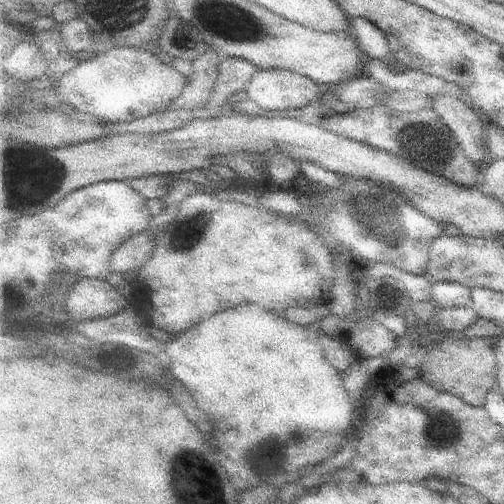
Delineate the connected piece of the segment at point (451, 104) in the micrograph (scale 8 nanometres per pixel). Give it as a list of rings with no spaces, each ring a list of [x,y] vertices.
[[[450,93],[428,95],[431,107],[455,134],[468,158],[484,170],[491,159],[485,141],[485,130],[481,118],[464,101]]]

